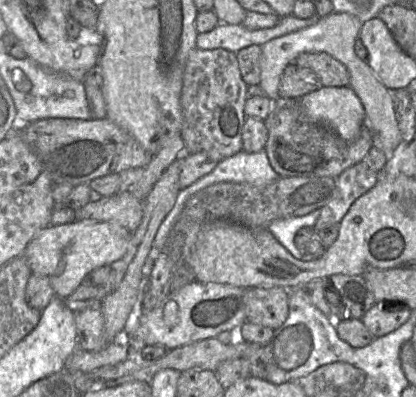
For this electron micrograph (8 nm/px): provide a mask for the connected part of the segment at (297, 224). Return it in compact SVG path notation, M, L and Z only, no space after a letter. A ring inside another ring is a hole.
M317 209L305 216L276 219L266 229L273 234L293 257L300 259L302 252L294 243L295 235L304 227L313 228L319 218L320 211L321 209Z

